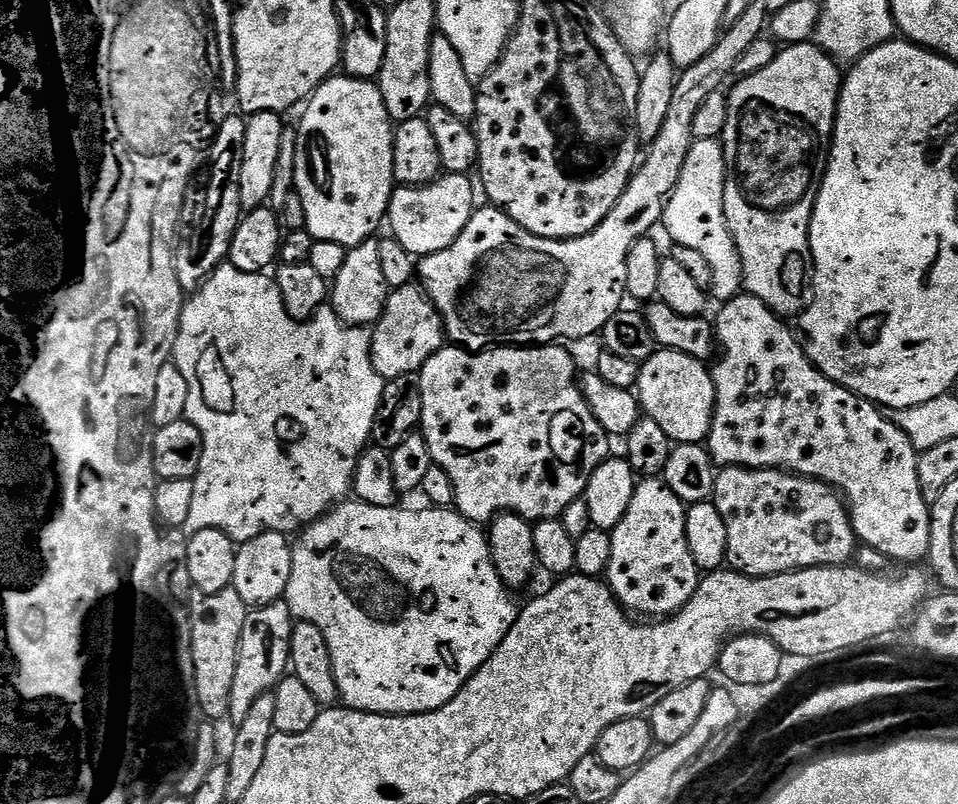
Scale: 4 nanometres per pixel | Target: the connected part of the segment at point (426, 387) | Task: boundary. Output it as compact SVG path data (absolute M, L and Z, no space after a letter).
M553 342L551 344L545 344L543 346L492 346L487 350L489 352L484 352L485 350L469 350L463 346L445 346L436 352L429 358L424 364L424 367L420 369L418 373L418 379L420 379L420 385L418 385L418 391L421 396L422 412L419 427L422 429L422 433L429 446L429 452L432 455L432 463L449 475L453 482L453 494L455 496L454 508L455 511L459 512L461 516L467 518L467 520L472 521L474 524L479 524L481 526L487 525L489 522L496 519L501 513L512 513L522 517L522 519L529 522L539 522L541 520L554 520L563 517L563 514L570 505L575 502L575 500L581 499L584 492L588 489L588 483L590 478L594 474L594 470L599 464L603 464L605 460L609 459L610 452L608 452L608 443L610 443L610 437L604 428L600 424L600 421L596 419L596 415L592 412L591 406L588 405L588 401L584 399L584 393L582 391L581 385L578 383L578 376L576 380L576 364L572 361L572 356L567 352L567 347L561 346L559 343Z

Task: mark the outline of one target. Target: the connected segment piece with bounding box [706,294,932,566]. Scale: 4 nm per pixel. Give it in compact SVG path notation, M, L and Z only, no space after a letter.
M741 294L732 300L723 301L719 307L720 313L714 316L714 331L717 345L722 352L724 348L724 357L720 361L717 359L710 368L712 381L716 387L716 413L712 416L712 429L708 431L706 441L707 450L712 455L713 461L725 468L779 468L781 472L807 476L809 480L821 480L823 484L832 485L846 501L848 515L852 517L852 531L856 533L856 539L861 545L869 544L874 551L881 552L882 555L889 556L892 560L901 560L901 565L919 565L920 559L928 556L928 547L932 537L932 513L930 505L922 498L916 469L918 453L910 442L910 438L906 438L906 434L902 434L902 430L898 430L898 426L894 426L894 422L890 422L887 415L872 401L846 390L820 373L804 353L803 343L798 339L797 333L793 329L791 332L784 325L787 323L775 312L769 310L766 302L747 294Z

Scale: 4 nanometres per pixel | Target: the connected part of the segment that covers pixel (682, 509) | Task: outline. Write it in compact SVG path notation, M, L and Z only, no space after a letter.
M644 478L636 485L636 493L630 502L630 506L626 510L626 514L622 518L622 522L618 522L618 526L612 529L610 533L612 537L612 557L608 563L606 573L606 583L612 590L612 595L620 601L621 605L629 613L641 612L641 617L644 618L671 618L676 615L676 611L686 607L690 602L690 598L696 593L696 588L699 586L702 579L700 567L694 562L694 558L690 554L690 546L686 542L686 505L683 500L680 500L675 494L668 489L668 485L660 478Z

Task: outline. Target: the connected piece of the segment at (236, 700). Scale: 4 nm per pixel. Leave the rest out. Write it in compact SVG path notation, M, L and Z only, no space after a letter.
M277 602L249 611L242 626L234 690L230 694L230 716L233 721L244 720L258 697L271 693L289 671L293 623L294 617L287 602Z

